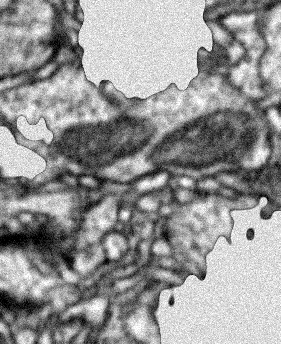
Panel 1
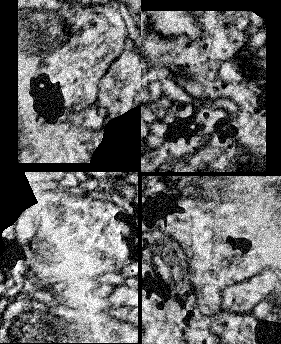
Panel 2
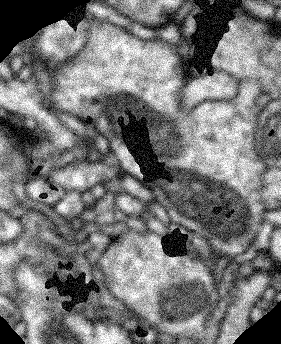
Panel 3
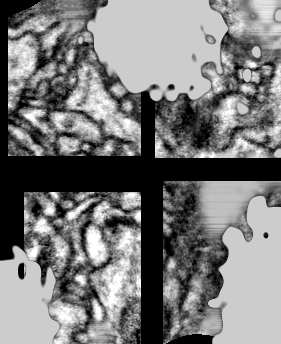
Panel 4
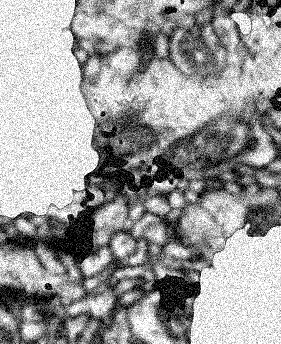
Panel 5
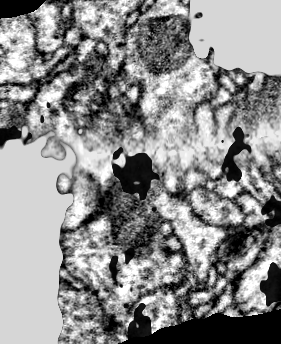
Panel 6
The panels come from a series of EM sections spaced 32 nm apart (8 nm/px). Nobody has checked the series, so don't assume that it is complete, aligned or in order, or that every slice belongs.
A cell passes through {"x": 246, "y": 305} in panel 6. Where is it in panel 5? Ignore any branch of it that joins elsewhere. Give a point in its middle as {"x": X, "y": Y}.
{"x": 15, "y": 268}

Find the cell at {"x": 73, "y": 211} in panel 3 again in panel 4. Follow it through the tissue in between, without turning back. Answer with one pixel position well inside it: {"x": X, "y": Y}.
{"x": 67, "y": 146}

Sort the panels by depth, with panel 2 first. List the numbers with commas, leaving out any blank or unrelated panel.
2, 3, 1, 5, 6, 4

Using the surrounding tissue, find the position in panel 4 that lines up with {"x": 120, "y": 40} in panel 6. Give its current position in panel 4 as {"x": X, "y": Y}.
{"x": 186, "y": 320}

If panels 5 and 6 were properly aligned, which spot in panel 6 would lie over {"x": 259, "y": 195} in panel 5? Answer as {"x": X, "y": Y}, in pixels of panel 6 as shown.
{"x": 134, "y": 58}

